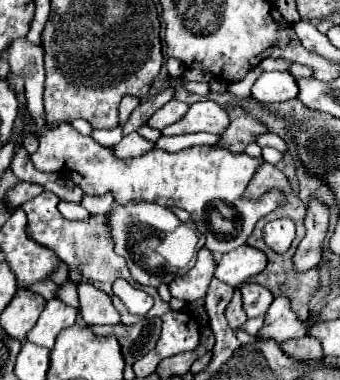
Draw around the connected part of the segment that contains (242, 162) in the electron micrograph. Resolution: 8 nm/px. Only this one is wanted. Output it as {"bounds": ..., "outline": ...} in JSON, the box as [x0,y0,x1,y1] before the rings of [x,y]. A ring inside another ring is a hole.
{"bounds":[19,107,281,253],"outline":[[[27,107],[19,109],[19,117],[23,119],[23,129],[39,135],[39,149],[31,155],[33,165],[39,171],[67,175],[77,187],[87,195],[105,195],[111,193],[115,201],[149,201],[159,203],[163,207],[179,207],[191,215],[195,227],[205,235],[207,249],[213,253],[229,253],[231,249],[241,247],[255,223],[269,215],[281,201],[279,191],[269,191],[267,197],[257,201],[243,201],[241,195],[255,171],[265,163],[263,157],[249,157],[245,153],[233,153],[223,147],[211,145],[195,145],[181,149],[177,153],[167,153],[163,149],[153,149],[141,157],[119,159],[109,147],[99,145],[93,137],[83,137],[71,125],[59,125],[55,129],[39,127],[35,129],[35,121]],[[229,207],[233,207],[239,215],[229,215]]]}

